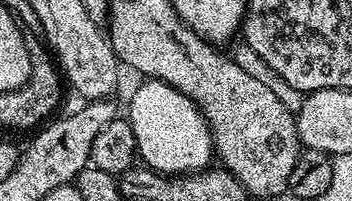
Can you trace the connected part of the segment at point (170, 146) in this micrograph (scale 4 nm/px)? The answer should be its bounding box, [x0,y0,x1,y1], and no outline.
[127,79,214,175]

